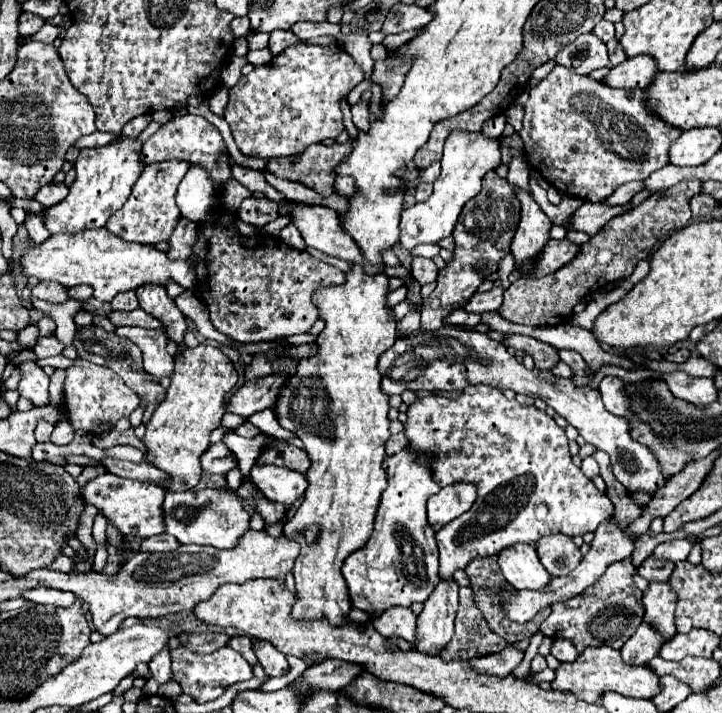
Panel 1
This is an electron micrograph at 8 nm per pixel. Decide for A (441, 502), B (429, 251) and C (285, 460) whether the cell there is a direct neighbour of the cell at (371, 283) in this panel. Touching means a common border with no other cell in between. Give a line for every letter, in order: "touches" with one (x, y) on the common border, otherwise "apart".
A: apart
B: apart
C: touches (308, 457)

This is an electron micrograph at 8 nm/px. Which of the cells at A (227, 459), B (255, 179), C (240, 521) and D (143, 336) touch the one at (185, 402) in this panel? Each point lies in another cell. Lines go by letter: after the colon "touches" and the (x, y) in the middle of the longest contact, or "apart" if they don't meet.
A: touches (200, 458)
B: apart
C: touches (178, 491)
D: touches (173, 367)

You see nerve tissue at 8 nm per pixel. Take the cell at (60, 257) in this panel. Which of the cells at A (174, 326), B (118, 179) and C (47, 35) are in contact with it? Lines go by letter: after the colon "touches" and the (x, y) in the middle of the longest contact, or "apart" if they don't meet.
A: touches (151, 284)
B: touches (77, 232)
C: apart

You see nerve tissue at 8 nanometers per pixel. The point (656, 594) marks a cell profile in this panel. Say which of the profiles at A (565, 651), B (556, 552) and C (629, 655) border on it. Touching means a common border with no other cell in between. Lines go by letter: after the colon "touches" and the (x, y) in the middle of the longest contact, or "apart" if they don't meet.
A: apart
B: apart
C: touches (654, 629)

